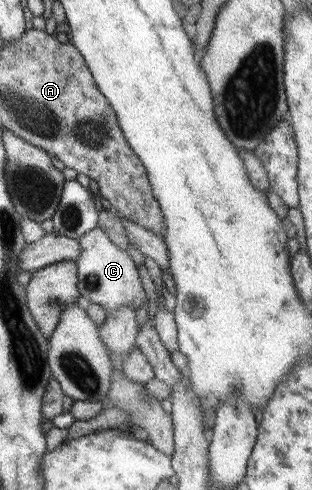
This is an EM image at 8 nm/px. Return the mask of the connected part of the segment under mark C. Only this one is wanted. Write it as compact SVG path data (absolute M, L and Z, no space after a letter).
M94 228L77 240L80 243L80 256L75 261L77 264L77 288L82 301L98 304L106 313L114 312L123 306L140 308L146 300L146 290L142 286L137 266L131 256L122 248L118 248L102 228Z

